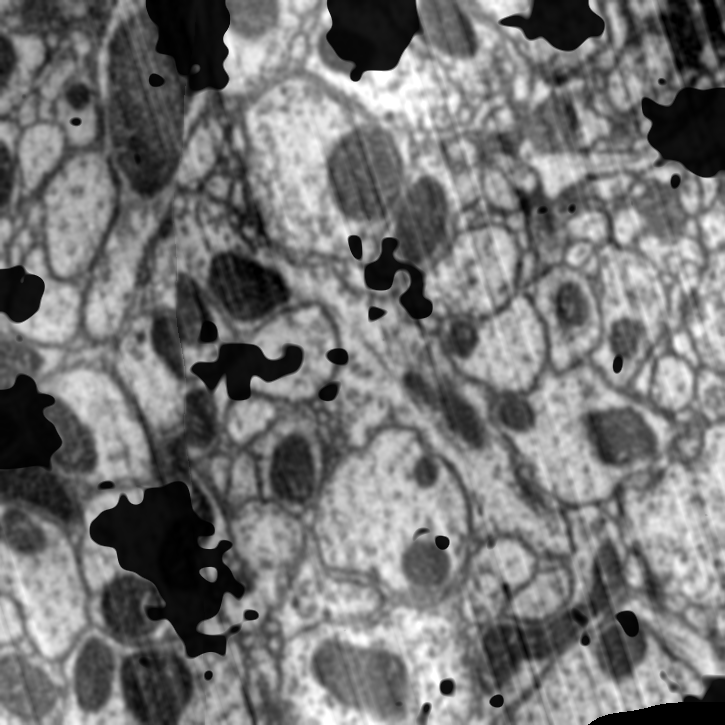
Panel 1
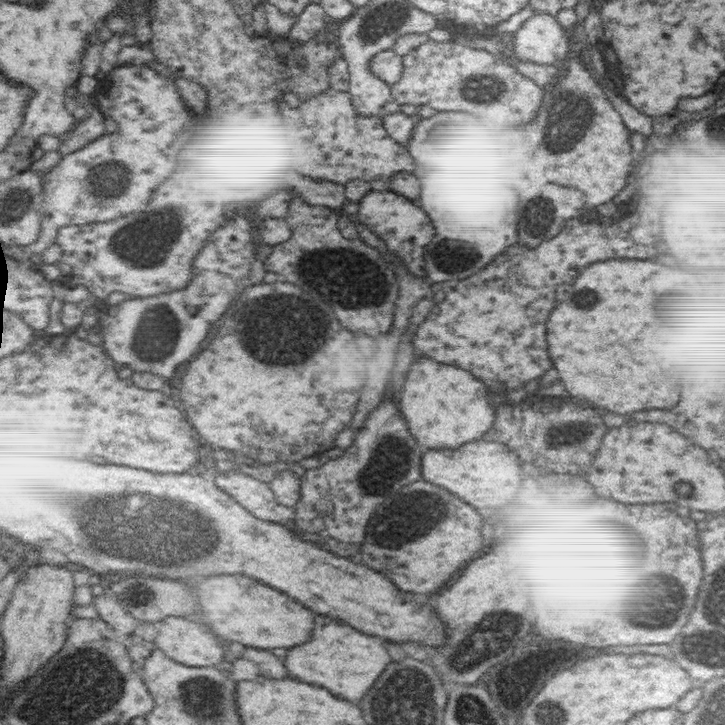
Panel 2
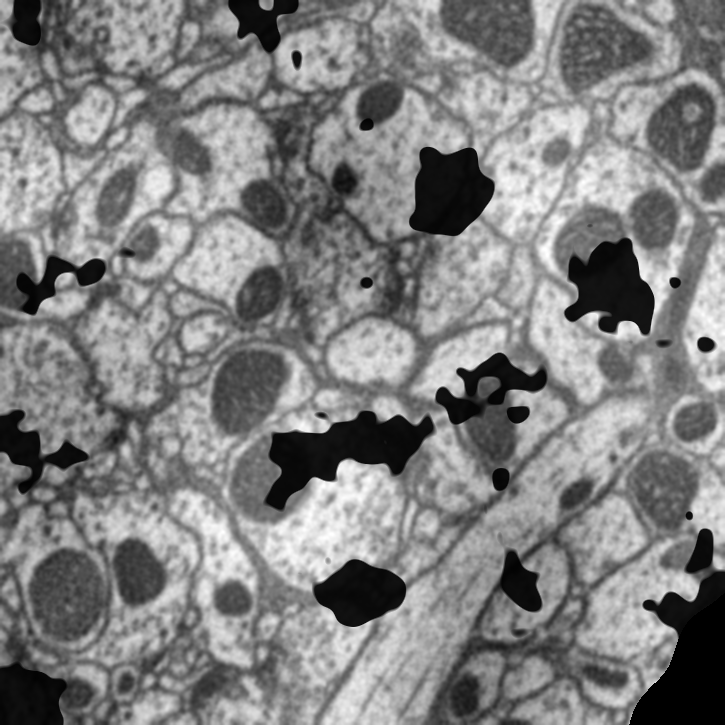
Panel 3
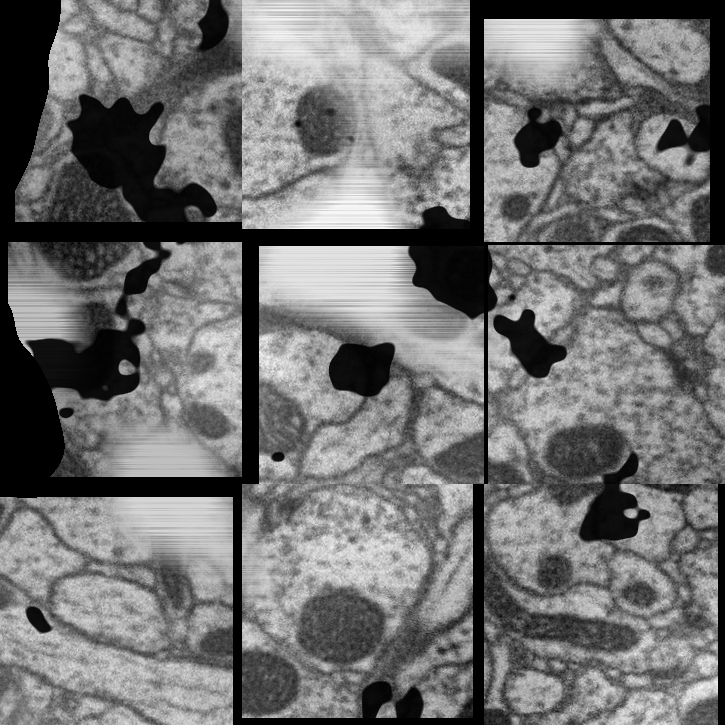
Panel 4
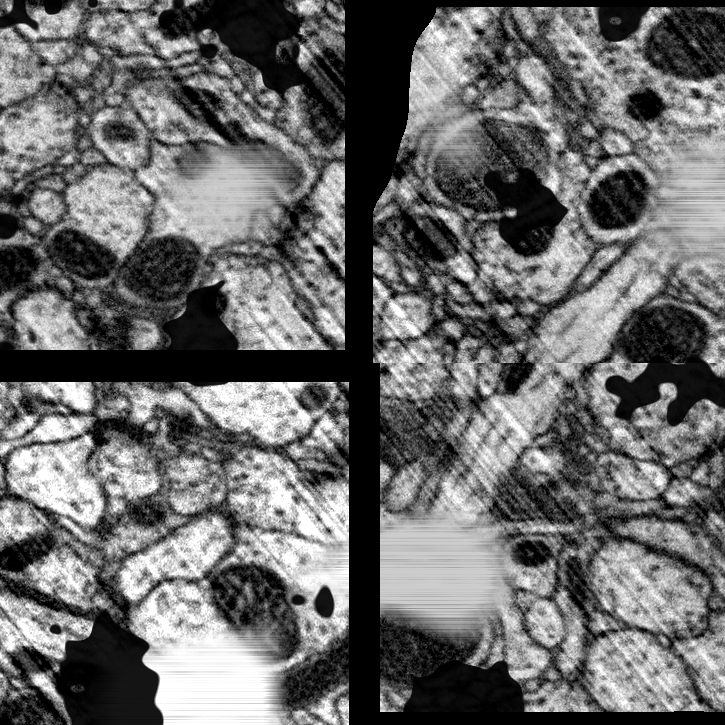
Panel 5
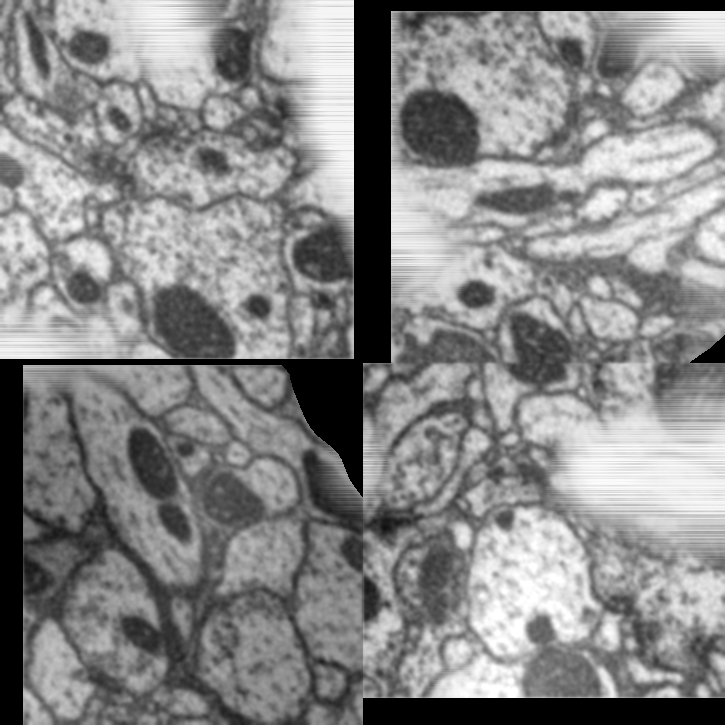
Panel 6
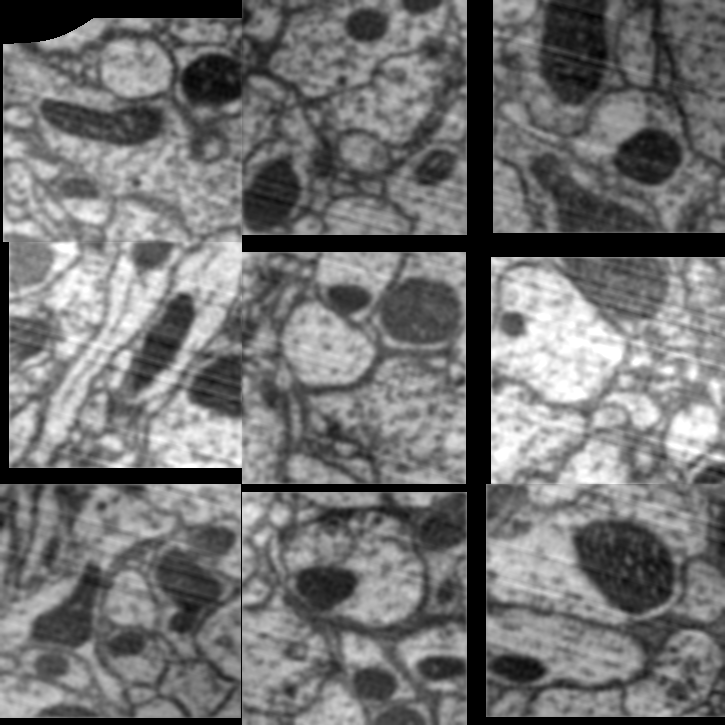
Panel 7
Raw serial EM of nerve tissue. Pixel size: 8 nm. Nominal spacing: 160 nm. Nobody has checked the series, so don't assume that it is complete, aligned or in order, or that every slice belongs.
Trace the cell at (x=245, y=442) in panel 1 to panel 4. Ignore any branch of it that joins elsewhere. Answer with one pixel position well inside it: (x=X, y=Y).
(x=667, y=43)

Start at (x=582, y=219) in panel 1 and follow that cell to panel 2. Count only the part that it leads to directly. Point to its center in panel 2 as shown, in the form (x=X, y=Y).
(x=375, y=29)

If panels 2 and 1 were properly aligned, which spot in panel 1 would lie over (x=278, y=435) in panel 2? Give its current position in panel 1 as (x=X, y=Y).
(x=258, y=177)

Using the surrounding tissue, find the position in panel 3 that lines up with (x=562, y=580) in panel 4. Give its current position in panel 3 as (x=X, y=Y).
(x=188, y=170)

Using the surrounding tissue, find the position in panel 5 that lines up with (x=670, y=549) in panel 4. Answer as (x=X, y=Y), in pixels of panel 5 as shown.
(x=82, y=172)

